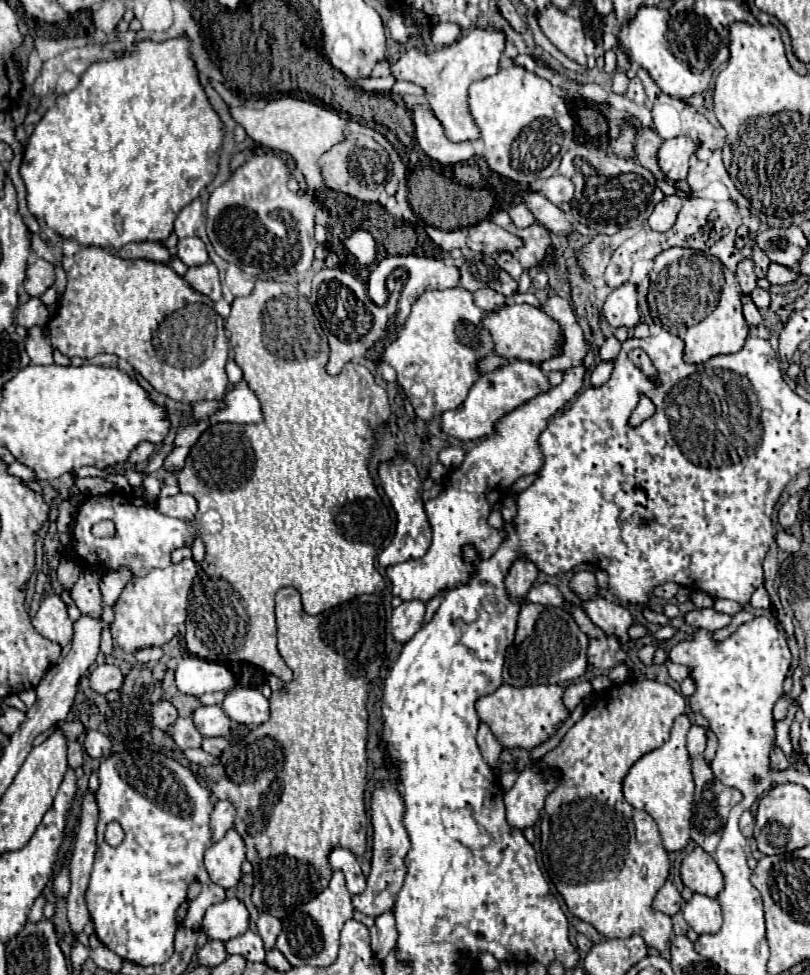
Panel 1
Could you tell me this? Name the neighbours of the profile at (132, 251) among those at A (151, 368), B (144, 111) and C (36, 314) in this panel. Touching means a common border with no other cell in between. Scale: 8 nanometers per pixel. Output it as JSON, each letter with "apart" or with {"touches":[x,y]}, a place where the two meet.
{"A":{"touches":[139,258]},"B":{"touches":[138,241]},"C":"apart"}

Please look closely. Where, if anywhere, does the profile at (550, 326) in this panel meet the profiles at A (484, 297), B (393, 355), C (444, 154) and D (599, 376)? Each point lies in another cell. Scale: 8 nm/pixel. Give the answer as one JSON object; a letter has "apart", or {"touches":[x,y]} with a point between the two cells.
{"A":{"touches":[497,308]},"B":{"touches":[487,331]},"C":"apart","D":"apart"}

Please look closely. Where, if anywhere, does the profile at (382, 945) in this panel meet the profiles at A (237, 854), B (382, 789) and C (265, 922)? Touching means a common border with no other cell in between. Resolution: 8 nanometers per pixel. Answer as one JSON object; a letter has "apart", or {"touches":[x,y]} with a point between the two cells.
{"A":"apart","B":{"touches":[383,913]},"C":"apart"}

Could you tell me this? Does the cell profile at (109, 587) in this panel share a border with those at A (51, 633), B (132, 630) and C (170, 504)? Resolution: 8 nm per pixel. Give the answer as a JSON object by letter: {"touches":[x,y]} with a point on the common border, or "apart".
{"A":"apart","B":{"touches":[121,591]},"C":"apart"}

